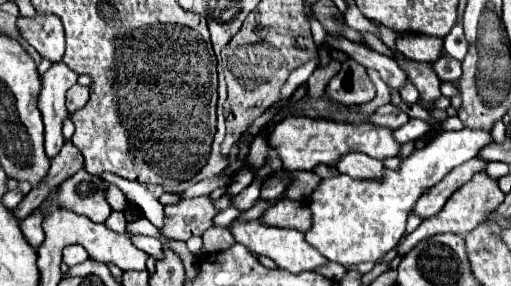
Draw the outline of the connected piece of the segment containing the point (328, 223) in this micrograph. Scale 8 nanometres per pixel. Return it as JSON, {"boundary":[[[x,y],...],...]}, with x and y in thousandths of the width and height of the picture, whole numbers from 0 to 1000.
{"boundary":[[[867,458],[828,521],[808,521],[808,535],[785,563],[777,598],[753,591],[753,619],[746,619],[746,633],[699,633],[683,612],[632,626],[601,689],[601,717],[613,745],[613,787],[597,808],[597,843],[628,878],[644,913],[675,934],[710,913],[734,920],[789,829],[796,759],[804,752],[816,696],[840,654],[855,647],[855,633],[863,633],[883,591],[926,556],[933,528],[961,493],[961,465],[953,458]]]}

